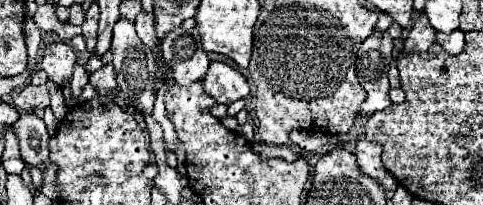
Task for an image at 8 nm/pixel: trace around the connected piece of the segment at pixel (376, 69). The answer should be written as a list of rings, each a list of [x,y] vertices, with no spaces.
[[[375,31],[365,39],[361,49],[357,51],[357,77],[363,89],[367,91],[367,99],[363,101],[359,115],[371,115],[391,105],[389,101],[389,81],[387,81],[387,65],[393,53],[393,39],[389,33]]]

